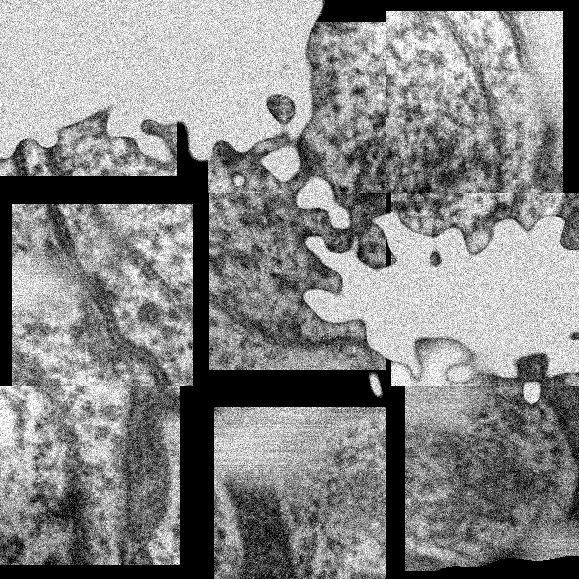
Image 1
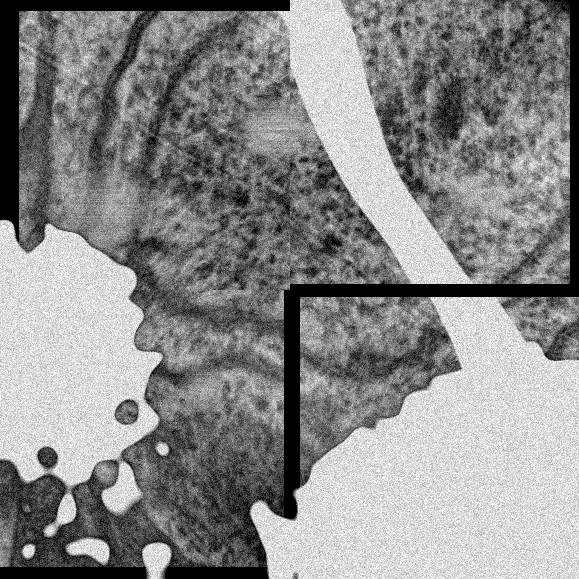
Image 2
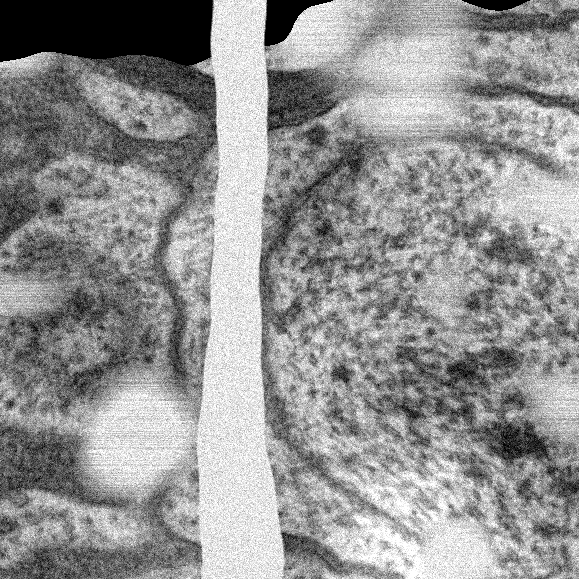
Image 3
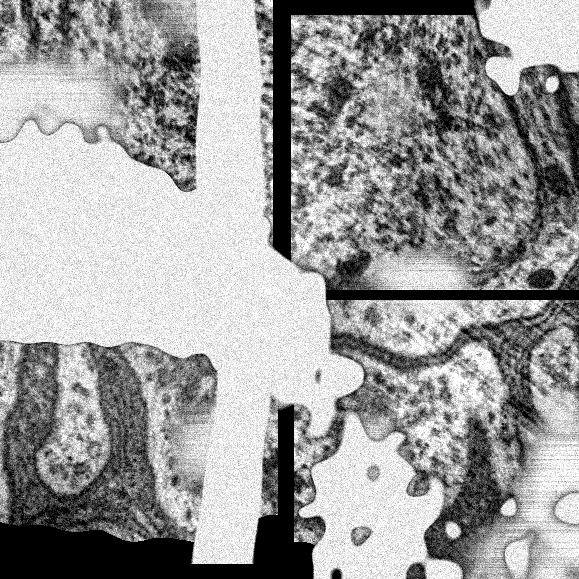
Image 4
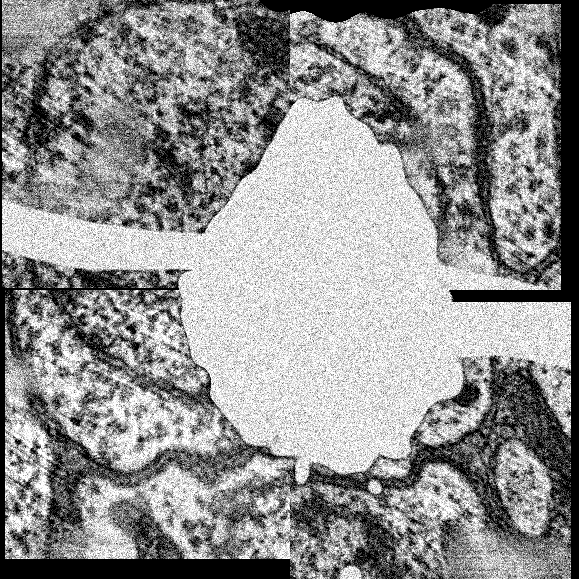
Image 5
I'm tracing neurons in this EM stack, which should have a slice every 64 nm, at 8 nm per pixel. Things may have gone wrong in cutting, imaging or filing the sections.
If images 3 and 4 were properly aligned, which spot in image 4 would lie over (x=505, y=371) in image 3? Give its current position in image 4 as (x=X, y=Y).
(x=329, y=88)

